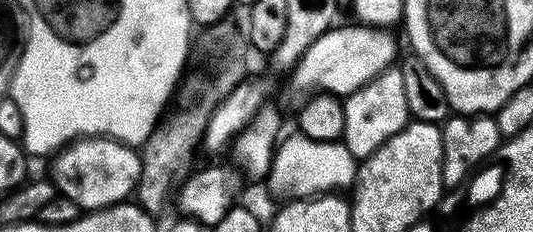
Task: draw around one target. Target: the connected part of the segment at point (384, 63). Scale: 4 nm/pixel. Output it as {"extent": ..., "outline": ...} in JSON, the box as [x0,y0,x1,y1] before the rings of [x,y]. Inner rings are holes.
{"extent":[287,24,398,98],"outline":[[[365,24],[353,25],[331,27],[303,52],[287,77],[292,95],[322,91],[345,98],[384,73],[397,61],[398,46],[391,31]]]}

